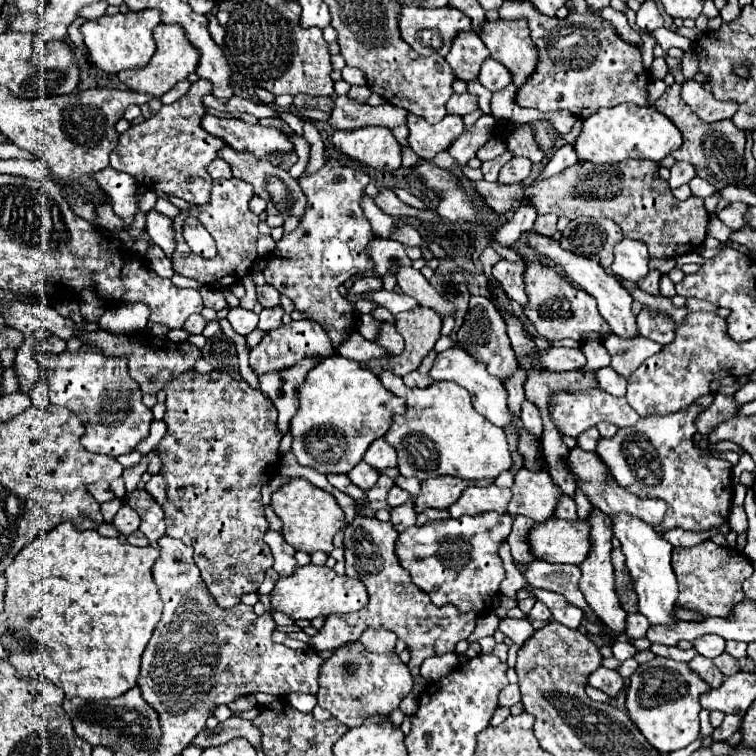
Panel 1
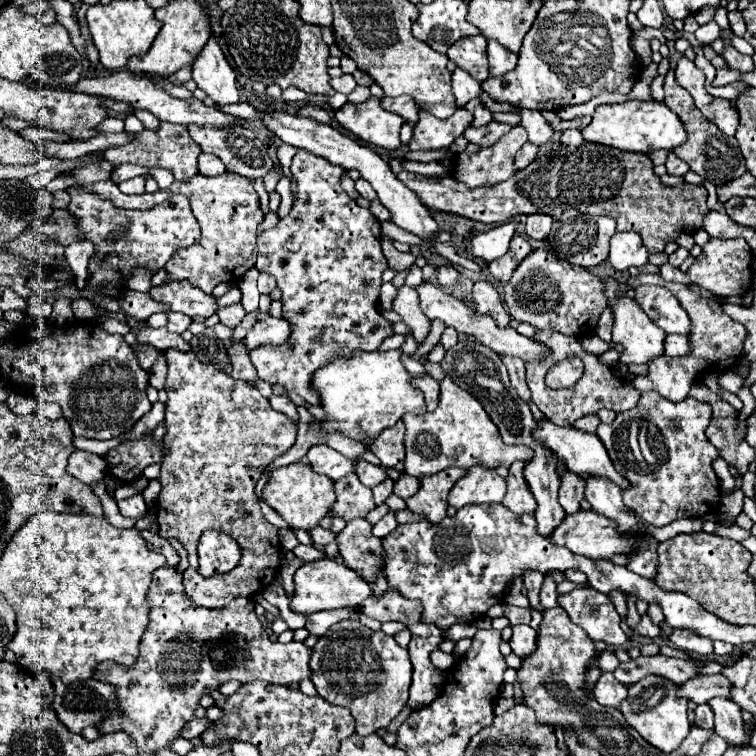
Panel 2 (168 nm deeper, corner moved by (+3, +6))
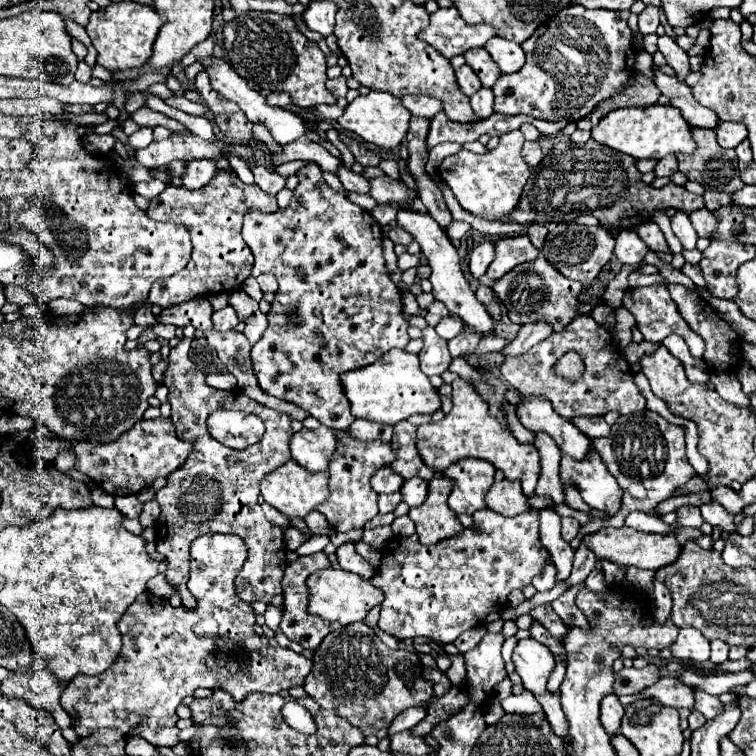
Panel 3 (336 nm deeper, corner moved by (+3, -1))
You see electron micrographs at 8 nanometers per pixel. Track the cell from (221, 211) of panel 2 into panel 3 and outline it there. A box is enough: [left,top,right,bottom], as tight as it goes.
[146,169,278,309]

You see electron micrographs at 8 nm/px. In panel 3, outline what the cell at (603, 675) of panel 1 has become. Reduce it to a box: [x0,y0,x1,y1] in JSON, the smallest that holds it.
[600,695,624,735]

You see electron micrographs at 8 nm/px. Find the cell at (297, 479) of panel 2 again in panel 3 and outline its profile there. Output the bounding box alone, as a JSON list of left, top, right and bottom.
[260,459,328,517]

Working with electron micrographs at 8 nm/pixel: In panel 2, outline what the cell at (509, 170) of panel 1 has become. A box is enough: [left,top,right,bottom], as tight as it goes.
[514,142,538,170]

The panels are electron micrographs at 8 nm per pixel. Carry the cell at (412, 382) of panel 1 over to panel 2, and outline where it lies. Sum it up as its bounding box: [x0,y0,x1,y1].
[412,374,440,410]

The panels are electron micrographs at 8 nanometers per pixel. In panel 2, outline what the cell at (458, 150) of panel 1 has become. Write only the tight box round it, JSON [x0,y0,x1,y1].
[464,98,492,128]

